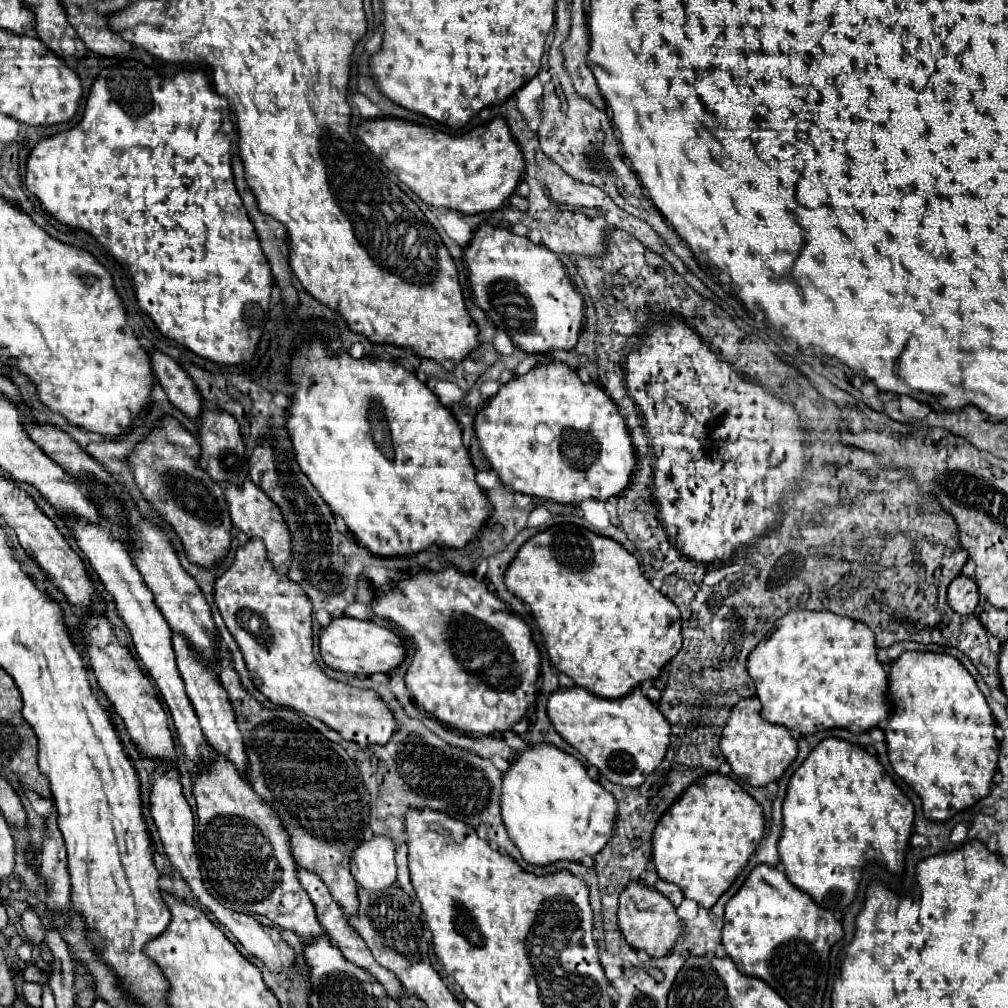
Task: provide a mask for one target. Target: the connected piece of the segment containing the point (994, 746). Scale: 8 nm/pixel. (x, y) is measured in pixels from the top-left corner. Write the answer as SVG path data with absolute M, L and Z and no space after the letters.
M904 651L898 661L892 663L888 679L888 693L894 703L894 711L884 729L890 763L894 771L922 797L926 819L950 821L958 811L964 811L990 795L992 779L998 771L998 739L994 733L996 721L992 711L974 677L958 659L944 653Z

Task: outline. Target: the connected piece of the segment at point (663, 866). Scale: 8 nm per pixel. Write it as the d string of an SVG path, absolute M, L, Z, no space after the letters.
M710 773L692 783L658 821L652 861L660 879L678 885L684 897L710 909L748 865L762 837L764 813L756 799L730 777Z

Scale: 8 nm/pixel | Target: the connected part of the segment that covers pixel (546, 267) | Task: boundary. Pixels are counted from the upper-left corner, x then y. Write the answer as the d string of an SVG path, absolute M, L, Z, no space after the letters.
M480 225L474 231L472 243L464 251L464 261L468 263L468 271L472 275L470 287L474 303L484 309L498 329L508 333L516 347L526 353L548 353L556 349L570 351L576 347L584 319L584 297L574 289L560 257L546 245L534 245L528 237L516 237L508 229Z

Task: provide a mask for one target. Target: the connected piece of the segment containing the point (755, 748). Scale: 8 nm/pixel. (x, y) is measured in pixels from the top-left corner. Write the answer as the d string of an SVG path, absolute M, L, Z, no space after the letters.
M756 697L742 699L728 717L728 723L724 727L720 749L726 761L730 763L732 771L752 787L766 787L772 781L778 781L788 765L798 755L798 743L792 739L792 733L786 727L772 725L760 717L762 705Z

